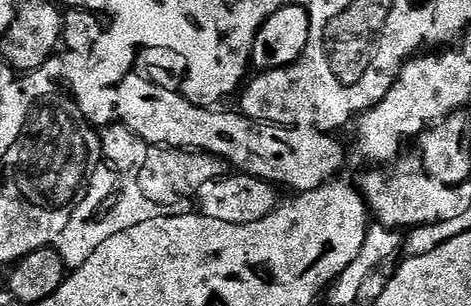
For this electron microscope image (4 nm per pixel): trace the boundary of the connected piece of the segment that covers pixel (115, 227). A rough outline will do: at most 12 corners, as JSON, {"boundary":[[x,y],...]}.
{"boundary":[[101,165],[59,255],[74,269],[161,214],[134,174]]}

